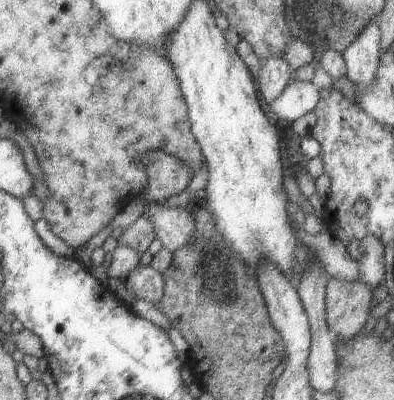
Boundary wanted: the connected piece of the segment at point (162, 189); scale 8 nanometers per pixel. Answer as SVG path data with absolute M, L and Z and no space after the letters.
M150 151L142 161L148 175L148 187L143 197L148 201L165 200L184 191L194 177L186 163L164 151Z

